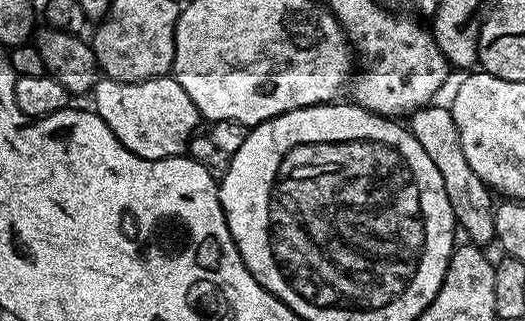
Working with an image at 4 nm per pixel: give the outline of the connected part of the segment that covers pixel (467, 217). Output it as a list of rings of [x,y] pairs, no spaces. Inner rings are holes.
[[[432,104],[430,106],[424,106],[421,110],[414,110],[412,114],[409,116],[409,129],[411,135],[417,140],[417,144],[421,144],[421,148],[425,148],[426,154],[429,156],[429,160],[433,160],[433,164],[437,167],[437,172],[441,172],[441,180],[445,184],[445,196],[449,196],[449,208],[453,208],[453,216],[455,217],[456,227],[460,231],[463,230],[467,233],[466,241],[468,243],[474,244],[480,248],[486,247],[486,242],[489,244],[495,242],[495,207],[496,205],[491,202],[491,198],[493,199],[492,191],[487,187],[484,182],[481,180],[481,176],[477,176],[477,172],[473,172],[473,168],[469,168],[469,160],[465,160],[465,148],[461,148],[461,136],[459,135],[459,129],[457,128],[457,124],[453,120],[453,116],[451,115],[450,109],[446,105],[439,106],[440,104]]]

